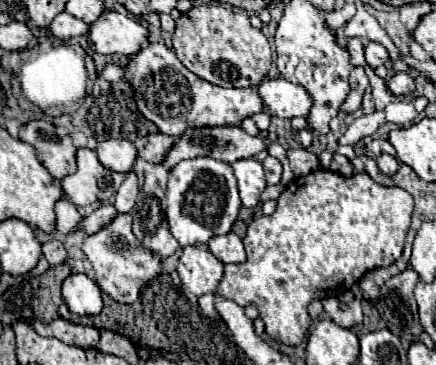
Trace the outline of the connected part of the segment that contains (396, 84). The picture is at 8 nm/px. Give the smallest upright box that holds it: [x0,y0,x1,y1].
[387,73,415,97]

